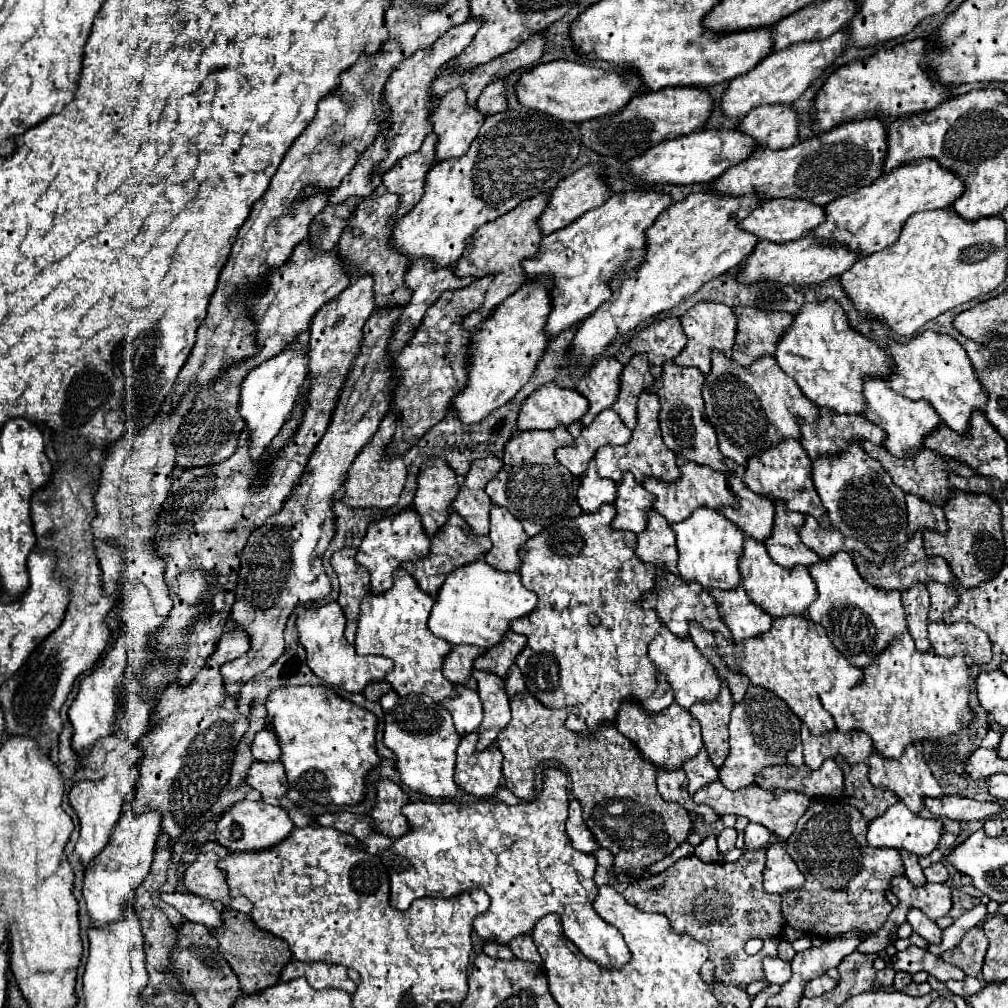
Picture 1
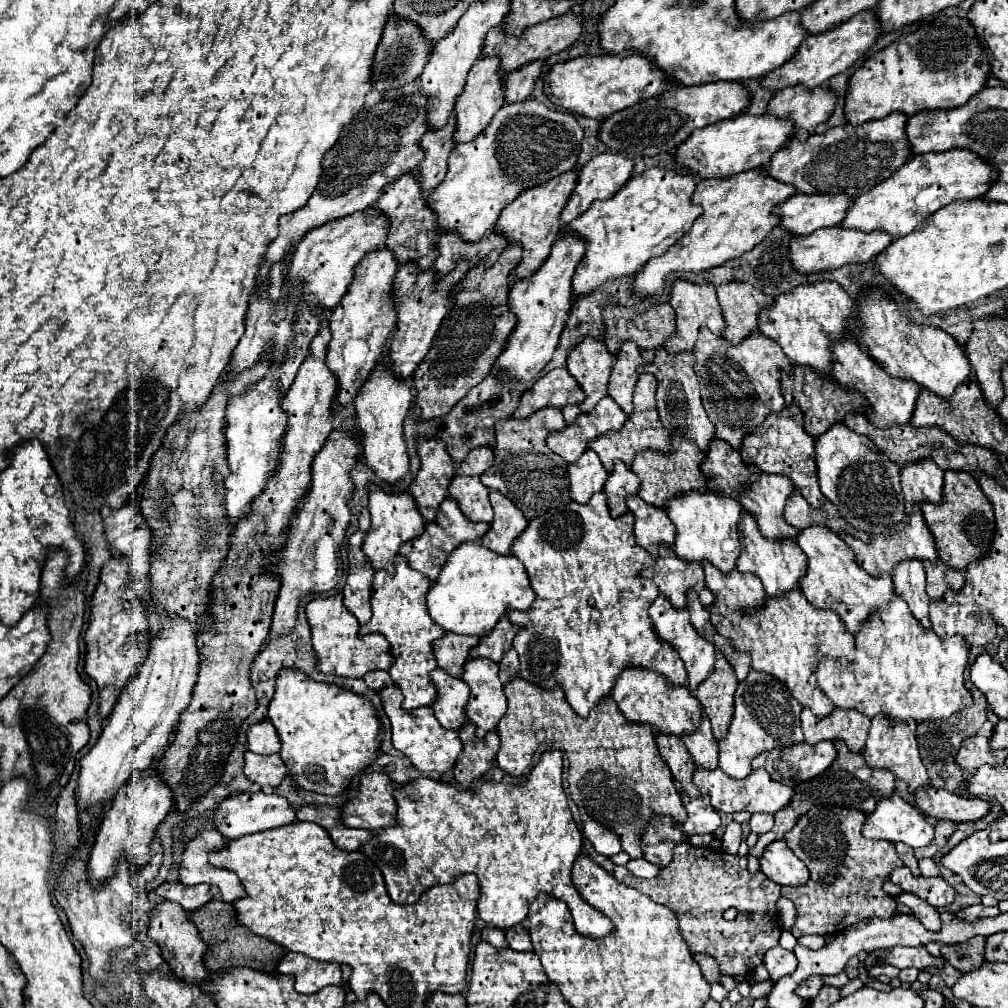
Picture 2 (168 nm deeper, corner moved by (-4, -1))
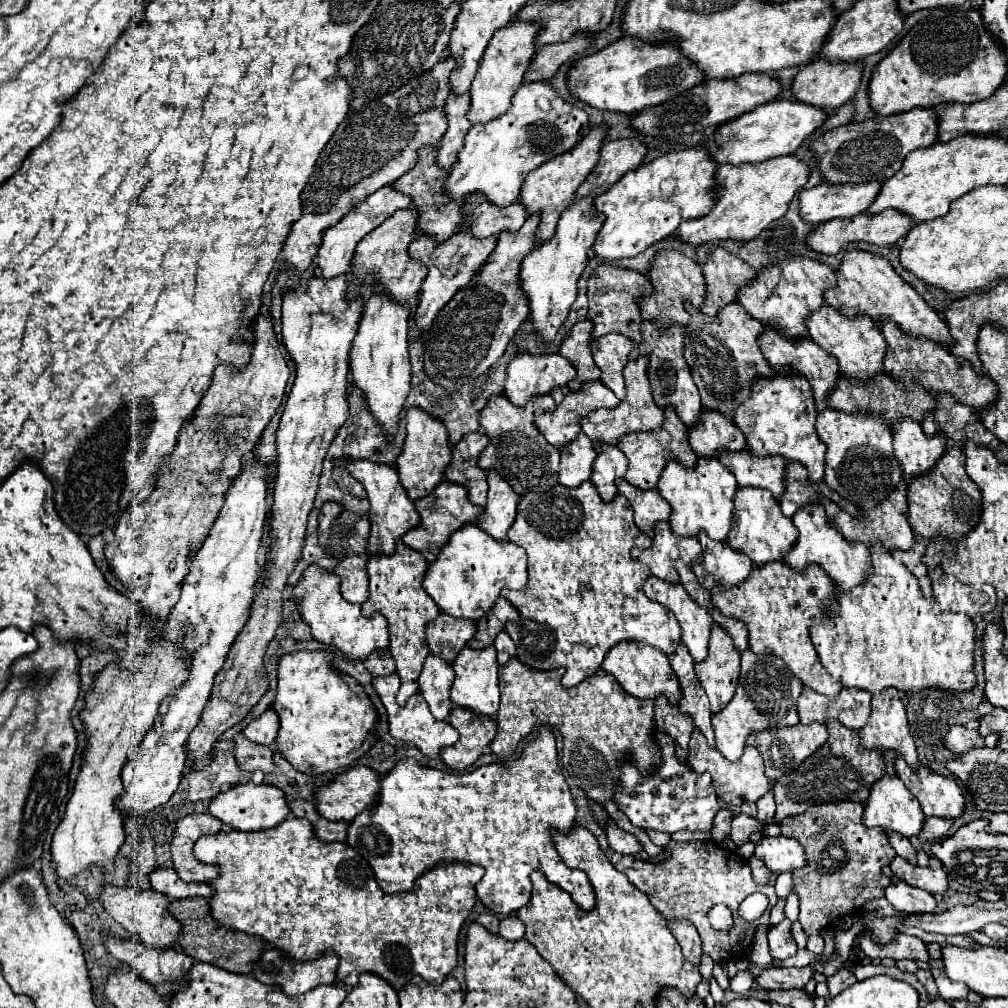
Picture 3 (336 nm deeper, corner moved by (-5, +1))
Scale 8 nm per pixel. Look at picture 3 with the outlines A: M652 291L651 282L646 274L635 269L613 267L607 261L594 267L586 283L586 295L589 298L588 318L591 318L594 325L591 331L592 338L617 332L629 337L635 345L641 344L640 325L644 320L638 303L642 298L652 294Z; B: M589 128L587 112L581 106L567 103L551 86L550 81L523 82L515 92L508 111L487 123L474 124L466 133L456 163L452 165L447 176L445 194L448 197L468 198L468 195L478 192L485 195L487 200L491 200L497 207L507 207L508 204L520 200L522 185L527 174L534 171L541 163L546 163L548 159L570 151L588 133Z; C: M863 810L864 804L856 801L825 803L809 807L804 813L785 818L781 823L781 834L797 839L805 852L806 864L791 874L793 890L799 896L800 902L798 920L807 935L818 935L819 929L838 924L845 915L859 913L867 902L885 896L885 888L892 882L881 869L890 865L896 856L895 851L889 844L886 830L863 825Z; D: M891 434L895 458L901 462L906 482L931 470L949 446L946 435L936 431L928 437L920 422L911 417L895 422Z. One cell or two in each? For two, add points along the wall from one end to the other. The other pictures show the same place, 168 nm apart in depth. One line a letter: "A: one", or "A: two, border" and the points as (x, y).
A: one
B: one
C: one
D: one

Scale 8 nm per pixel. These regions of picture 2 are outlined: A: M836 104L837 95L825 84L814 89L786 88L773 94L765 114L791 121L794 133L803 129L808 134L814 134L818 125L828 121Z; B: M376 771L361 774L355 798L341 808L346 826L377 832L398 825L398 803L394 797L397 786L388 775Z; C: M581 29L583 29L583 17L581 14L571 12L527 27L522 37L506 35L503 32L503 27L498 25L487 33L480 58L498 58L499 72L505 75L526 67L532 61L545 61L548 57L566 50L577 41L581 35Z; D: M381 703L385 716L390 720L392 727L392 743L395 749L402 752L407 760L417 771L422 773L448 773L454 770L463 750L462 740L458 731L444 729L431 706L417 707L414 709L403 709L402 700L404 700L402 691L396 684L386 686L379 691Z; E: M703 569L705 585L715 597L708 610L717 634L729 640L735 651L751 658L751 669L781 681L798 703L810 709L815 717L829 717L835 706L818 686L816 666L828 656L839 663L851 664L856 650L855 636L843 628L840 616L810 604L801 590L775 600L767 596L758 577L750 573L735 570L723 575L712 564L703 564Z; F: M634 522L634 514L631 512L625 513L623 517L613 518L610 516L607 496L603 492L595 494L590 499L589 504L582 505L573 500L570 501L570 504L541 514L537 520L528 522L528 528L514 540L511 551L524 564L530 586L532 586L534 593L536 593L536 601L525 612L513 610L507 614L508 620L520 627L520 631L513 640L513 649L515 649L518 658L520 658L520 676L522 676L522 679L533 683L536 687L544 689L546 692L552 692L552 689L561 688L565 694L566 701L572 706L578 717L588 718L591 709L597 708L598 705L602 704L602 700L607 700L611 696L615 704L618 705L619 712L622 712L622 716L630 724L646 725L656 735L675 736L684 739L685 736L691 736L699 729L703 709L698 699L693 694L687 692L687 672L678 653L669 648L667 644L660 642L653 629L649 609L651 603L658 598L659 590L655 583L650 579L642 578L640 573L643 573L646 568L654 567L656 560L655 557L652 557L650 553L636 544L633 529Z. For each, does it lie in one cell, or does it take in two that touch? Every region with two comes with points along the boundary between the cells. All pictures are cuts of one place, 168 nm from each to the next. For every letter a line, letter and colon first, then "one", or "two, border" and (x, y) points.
A: one
B: one
C: one
D: one
E: two, border (768, 597), (764, 606), (755, 614), (740, 614), (736, 611), (710, 614)
F: two, border (686, 686), (670, 687), (657, 672), (640, 667), (628, 667), (616, 679), (611, 695)

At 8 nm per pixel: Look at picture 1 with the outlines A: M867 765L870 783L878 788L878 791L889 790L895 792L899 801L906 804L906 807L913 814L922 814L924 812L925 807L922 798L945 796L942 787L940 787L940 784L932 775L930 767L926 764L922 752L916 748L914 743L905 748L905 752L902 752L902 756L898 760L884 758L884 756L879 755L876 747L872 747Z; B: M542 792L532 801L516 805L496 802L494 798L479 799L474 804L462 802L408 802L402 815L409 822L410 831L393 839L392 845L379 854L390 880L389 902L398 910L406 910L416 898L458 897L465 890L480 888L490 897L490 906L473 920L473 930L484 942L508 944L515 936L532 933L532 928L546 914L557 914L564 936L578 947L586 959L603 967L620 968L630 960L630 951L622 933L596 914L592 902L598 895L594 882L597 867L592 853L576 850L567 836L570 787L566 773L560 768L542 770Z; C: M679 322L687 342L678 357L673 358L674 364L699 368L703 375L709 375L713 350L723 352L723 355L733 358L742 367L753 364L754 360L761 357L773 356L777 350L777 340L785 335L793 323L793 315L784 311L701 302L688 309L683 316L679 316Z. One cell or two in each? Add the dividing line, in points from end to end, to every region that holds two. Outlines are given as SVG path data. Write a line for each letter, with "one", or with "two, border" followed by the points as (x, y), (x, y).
A: one
B: one
C: two, border (732, 307), (731, 310), (736, 320), (736, 334), (731, 349), (731, 356)

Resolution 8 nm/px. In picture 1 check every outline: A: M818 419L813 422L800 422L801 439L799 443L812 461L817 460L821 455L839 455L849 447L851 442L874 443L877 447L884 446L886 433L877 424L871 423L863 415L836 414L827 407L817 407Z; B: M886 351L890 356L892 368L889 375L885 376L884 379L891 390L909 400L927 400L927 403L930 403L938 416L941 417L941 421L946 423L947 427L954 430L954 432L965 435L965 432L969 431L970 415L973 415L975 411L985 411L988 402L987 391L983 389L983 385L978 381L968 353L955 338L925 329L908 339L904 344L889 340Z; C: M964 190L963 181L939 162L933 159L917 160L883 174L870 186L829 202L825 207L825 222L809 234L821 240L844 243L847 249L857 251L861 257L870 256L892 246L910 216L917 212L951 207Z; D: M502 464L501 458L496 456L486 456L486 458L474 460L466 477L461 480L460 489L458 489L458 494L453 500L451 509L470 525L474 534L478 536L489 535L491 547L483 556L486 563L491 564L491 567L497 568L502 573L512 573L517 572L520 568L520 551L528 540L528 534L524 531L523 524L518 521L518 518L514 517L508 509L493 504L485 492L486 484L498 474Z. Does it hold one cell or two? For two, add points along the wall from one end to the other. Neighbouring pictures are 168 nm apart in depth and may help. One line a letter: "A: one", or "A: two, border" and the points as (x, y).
A: one
B: one
C: one
D: two, border (492, 503), (489, 508), (488, 517), (489, 534)

